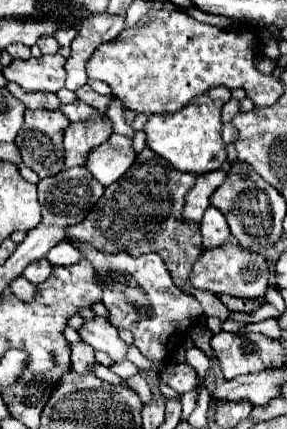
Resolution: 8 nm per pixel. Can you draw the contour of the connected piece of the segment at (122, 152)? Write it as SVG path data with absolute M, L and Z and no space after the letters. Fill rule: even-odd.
M111 134L107 142L91 150L87 158L87 168L103 186L109 186L117 182L133 162L135 162L133 140L121 134Z

